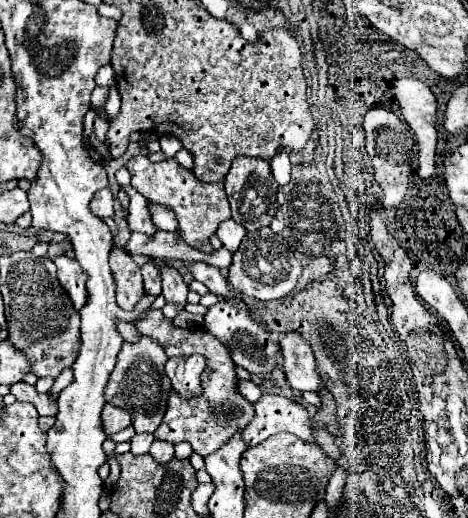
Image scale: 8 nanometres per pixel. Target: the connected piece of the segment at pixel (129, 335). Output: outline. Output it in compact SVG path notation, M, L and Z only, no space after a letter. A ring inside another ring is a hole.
M116 320L116 328L120 332L120 336L124 338L124 342L136 342L140 340L140 332L136 332L136 320Z

